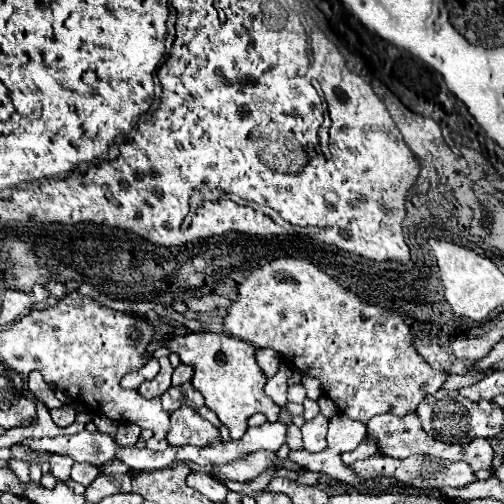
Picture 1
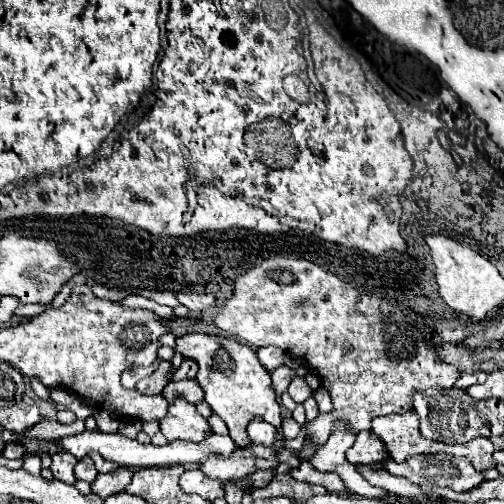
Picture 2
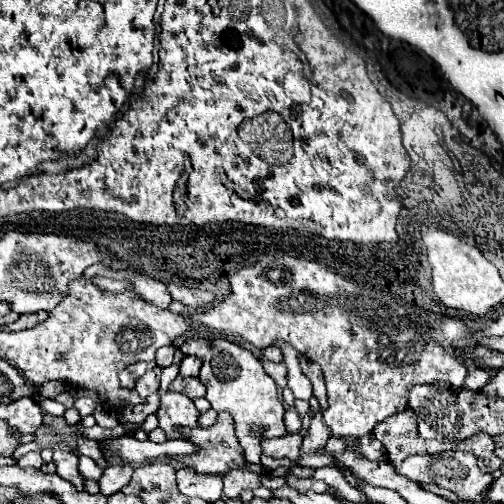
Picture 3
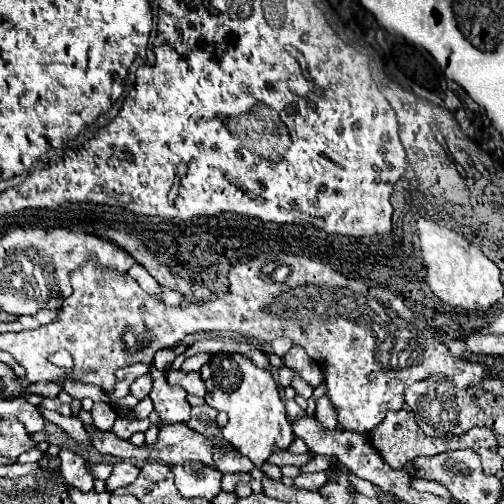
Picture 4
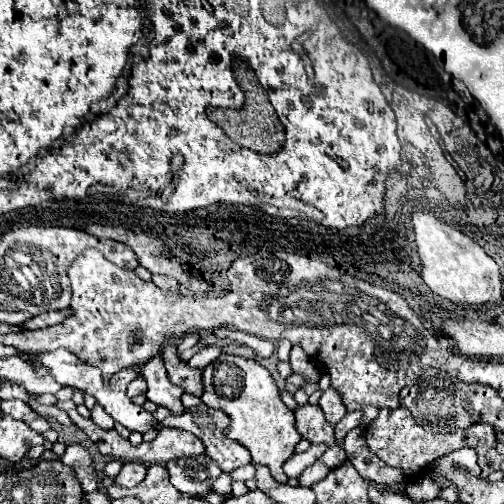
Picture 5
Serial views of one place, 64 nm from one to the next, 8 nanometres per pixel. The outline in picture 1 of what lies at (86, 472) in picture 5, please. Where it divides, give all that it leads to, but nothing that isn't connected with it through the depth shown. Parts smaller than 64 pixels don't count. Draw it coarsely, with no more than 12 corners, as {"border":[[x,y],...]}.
{"border":[[52,454],[50,472],[58,482],[70,478],[74,460]]}

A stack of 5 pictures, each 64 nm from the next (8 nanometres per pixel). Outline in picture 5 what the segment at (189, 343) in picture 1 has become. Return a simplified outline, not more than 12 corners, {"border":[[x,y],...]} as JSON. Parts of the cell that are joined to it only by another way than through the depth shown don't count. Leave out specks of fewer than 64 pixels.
{"border":[[228,354],[204,368],[202,402],[228,438],[286,484],[302,440],[270,372]]}

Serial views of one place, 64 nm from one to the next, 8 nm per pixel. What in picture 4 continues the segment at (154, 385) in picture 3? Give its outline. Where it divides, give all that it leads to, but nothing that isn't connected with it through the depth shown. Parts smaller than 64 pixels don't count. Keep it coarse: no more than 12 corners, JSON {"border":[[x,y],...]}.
{"border":[[150,376],[132,382],[130,394],[146,398],[150,394]]}

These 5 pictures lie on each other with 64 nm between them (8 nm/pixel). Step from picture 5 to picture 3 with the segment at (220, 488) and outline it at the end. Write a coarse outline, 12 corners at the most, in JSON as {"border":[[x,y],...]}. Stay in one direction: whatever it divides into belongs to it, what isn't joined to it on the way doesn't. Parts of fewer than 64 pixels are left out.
{"border":[[248,470],[224,476],[224,494],[240,496],[242,490],[260,486],[260,478]]}

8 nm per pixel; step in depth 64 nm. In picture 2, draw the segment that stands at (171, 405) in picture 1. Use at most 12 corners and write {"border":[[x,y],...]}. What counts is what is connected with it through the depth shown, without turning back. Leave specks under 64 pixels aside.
{"border":[[192,380],[170,382],[162,396],[180,396],[192,404],[204,398],[200,384]]}

